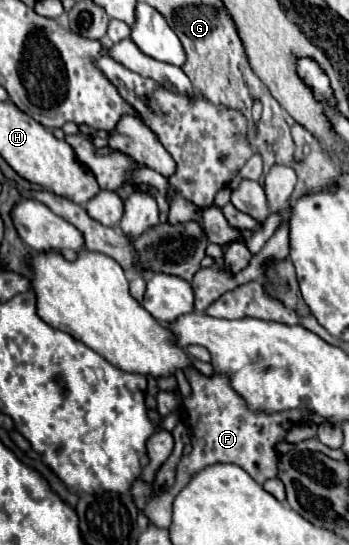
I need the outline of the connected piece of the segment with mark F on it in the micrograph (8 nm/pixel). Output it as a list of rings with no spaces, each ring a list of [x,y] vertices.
[[[185,368],[185,378],[191,386],[191,396],[181,400],[181,408],[185,412],[185,424],[193,430],[191,434],[197,436],[197,446],[193,446],[189,456],[183,456],[177,466],[177,482],[171,490],[159,492],[151,498],[147,508],[143,510],[145,516],[157,524],[159,528],[169,528],[171,524],[171,502],[175,494],[187,484],[187,480],[203,470],[205,466],[217,462],[229,462],[241,466],[257,484],[263,484],[269,478],[277,476],[277,444],[285,440],[285,434],[291,426],[307,420],[311,414],[299,408],[287,412],[251,412],[243,396],[239,396],[233,386],[231,378],[221,372],[213,372],[211,376],[201,374],[195,368]]]

